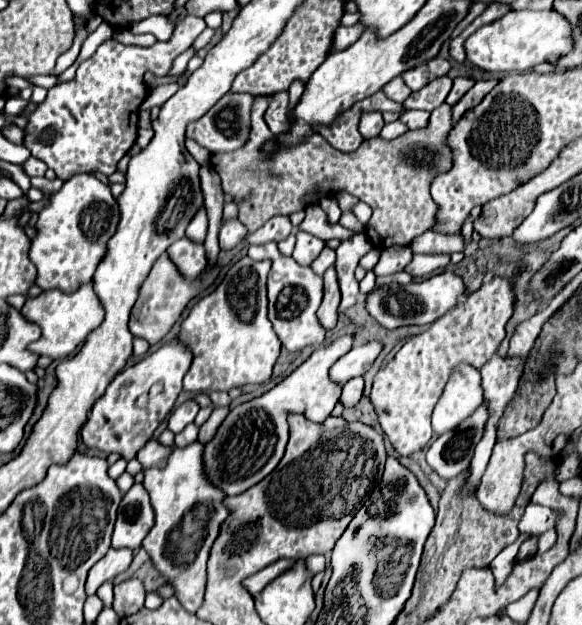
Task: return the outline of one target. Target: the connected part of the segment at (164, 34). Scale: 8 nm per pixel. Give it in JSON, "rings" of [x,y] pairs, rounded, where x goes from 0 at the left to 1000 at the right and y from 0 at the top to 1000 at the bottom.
{"rings":[[[253,29],[249,35],[235,35],[235,42],[229,42],[229,51],[232,54],[253,54],[259,51],[273,67],[287,67],[294,61],[301,48],[301,38],[290,32],[290,29]]]}

